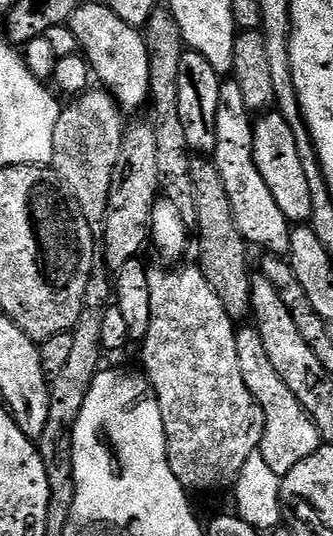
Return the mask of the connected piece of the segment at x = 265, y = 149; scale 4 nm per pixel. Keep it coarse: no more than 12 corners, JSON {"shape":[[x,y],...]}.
{"shape":[[255,115],[254,164],[289,224],[312,220],[292,130]]}

